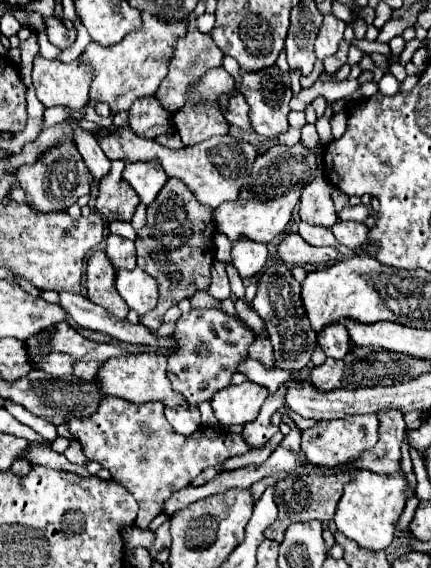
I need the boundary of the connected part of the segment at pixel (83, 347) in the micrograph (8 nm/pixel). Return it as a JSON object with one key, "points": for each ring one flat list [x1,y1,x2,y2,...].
{"points":[[68,322,56,324,56,334,54,334,54,340,52,340,50,344,52,344,52,350,66,352,66,354,74,356,76,360,82,358,84,354,88,354,90,350,94,350,94,348,100,346,98,342,92,342,92,340,84,338,84,336,82,336,76,328,72,328]]}

